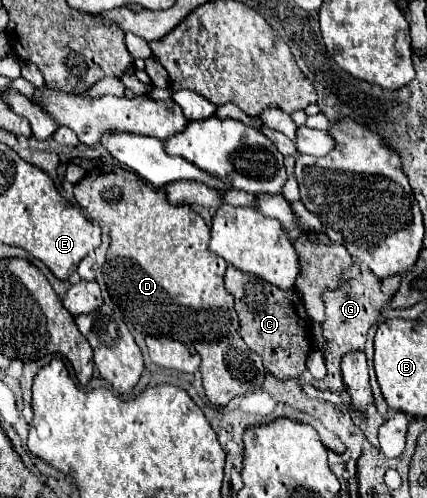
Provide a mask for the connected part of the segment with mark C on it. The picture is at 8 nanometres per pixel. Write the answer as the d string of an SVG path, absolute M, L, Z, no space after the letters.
M227 266L225 288L235 298L235 310L241 324L241 336L245 344L263 358L263 366L273 376L297 378L305 370L309 352L313 350L311 320L295 290L281 290L257 276L249 276L233 266Z

